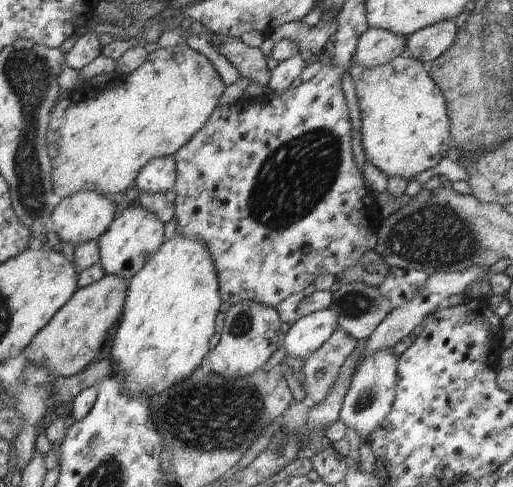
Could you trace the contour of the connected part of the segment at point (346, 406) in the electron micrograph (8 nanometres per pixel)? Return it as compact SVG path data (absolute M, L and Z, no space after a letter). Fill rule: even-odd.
M393 348L373 352L358 365L351 378L351 385L341 404L339 421L343 422L345 427L355 430L361 444L367 443L367 436L371 436L371 432L375 428L379 428L379 424L383 423L391 411L395 401L395 386L397 386L397 378L399 378L398 358L399 356L394 354Z

